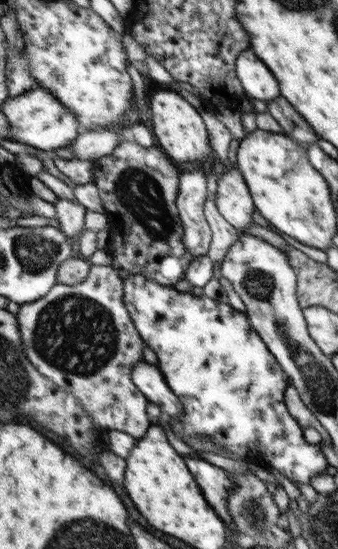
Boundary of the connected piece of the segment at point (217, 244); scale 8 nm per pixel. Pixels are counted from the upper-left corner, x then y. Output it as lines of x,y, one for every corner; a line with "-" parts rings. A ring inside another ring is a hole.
216,195
206,198
204,214
212,229
211,245
206,255
217,265
224,260
227,250
238,240
240,233
219,211

